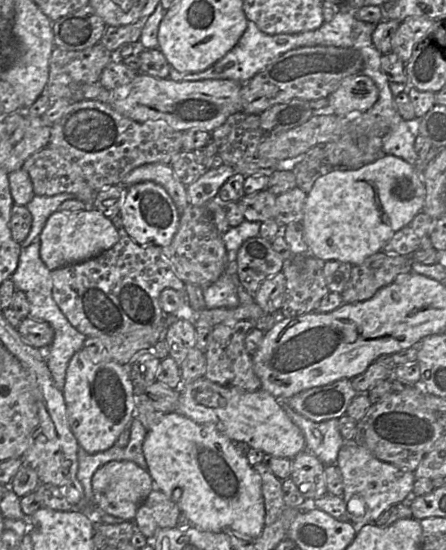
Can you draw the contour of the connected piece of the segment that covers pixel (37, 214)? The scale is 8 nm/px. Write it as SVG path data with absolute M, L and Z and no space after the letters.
M60 193L53 196L34 196L27 203L26 208L32 215L32 225L26 239L21 243L22 248L28 247L34 241L39 241L39 236L49 216L59 210L60 205L66 200L77 199L73 194Z

